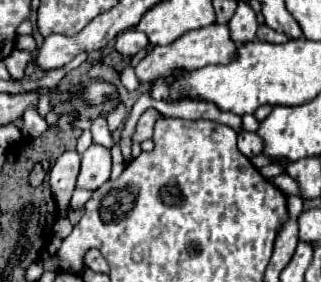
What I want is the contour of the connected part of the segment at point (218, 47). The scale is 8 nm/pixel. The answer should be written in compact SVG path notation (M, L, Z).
M211 24L207 28L199 28L193 32L187 32L185 36L177 38L173 44L167 46L153 46L153 50L135 66L135 74L139 78L139 82L147 84L151 80L163 78L173 74L175 70L197 70L203 68L207 64L225 64L229 60L233 60L237 50L237 44L233 44L233 40L229 38L229 28L223 24Z

